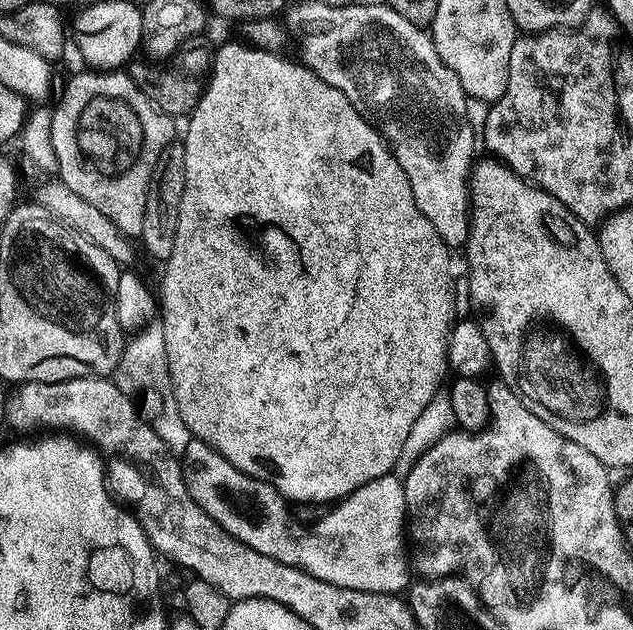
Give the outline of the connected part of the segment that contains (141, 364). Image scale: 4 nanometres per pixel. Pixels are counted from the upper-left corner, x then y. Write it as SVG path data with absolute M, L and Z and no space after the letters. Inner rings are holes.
M148 325L141 331L136 331L126 340L123 356L113 372L113 382L121 393L132 396L137 400L147 423L176 453L186 452L192 441L192 433L188 429L181 409L175 400L173 382L171 380L170 357L166 349L165 333L162 326Z

